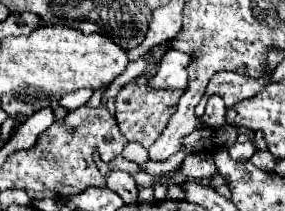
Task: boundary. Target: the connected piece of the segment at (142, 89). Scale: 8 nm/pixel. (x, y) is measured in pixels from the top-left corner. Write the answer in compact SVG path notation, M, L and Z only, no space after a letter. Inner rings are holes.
M156 46L154 48L154 64L142 76L138 76L130 84L126 84L116 96L116 122L120 126L120 132L128 138L128 142L138 142L146 148L152 146L154 140L162 134L162 130L166 128L170 116L174 114L178 98L182 94L182 90L152 90L152 88L146 86L148 78L154 74L154 70L156 70L160 58L164 56L164 52L166 52L164 46Z

